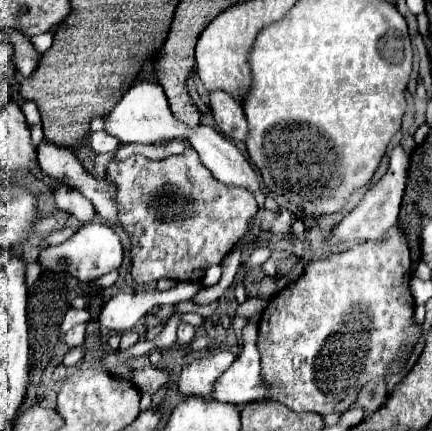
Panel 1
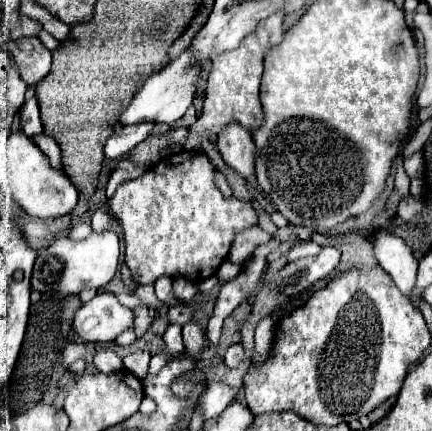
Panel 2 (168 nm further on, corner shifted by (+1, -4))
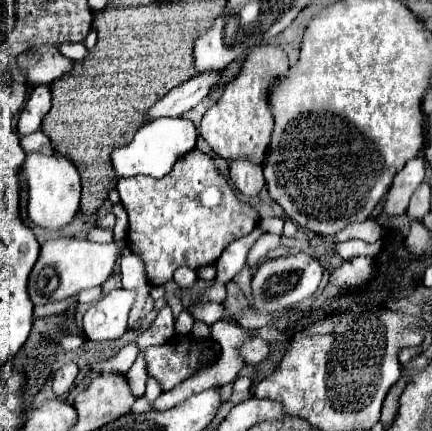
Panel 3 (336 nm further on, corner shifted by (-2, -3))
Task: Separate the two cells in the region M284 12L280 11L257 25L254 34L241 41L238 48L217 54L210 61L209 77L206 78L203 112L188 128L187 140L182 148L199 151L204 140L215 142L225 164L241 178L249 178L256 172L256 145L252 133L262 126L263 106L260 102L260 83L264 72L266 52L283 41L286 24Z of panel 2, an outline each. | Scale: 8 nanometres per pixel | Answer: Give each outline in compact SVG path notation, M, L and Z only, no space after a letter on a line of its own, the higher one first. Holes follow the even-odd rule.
M280 11L257 25L254 34L250 34L241 41L238 48L217 54L210 61L209 77L206 78L206 90L204 91L203 112L196 122L188 128L187 140L182 148L199 151L200 143L204 140L215 142L219 133L232 122L236 122L255 132L264 121L263 106L260 102L260 83L264 72L264 59L266 52L277 43L283 41L286 24L284 12Z
M232 122L219 133L215 144L225 164L241 178L249 178L256 172L256 145L252 133Z

